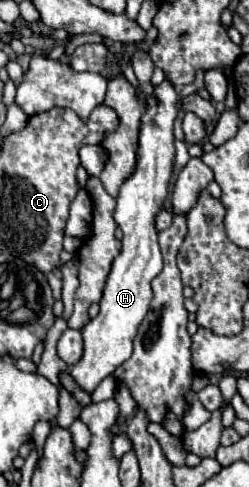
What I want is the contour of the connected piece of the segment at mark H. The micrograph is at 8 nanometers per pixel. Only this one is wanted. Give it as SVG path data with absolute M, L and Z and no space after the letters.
M164 80L160 86L154 88L154 96L158 98L158 104L148 106L142 116L136 170L122 184L120 196L116 200L114 220L124 232L122 250L112 262L104 296L100 300L100 314L82 328L84 356L80 358L78 364L68 368L72 378L80 384L80 388L84 388L90 394L100 384L100 380L110 376L122 362L130 358L132 340L152 300L150 282L160 274L160 268L162 268L162 254L158 246L158 232L154 228L154 218L160 212L160 206L168 194L168 180L174 164L172 128L178 116L178 106L176 106L178 92L168 80Z

